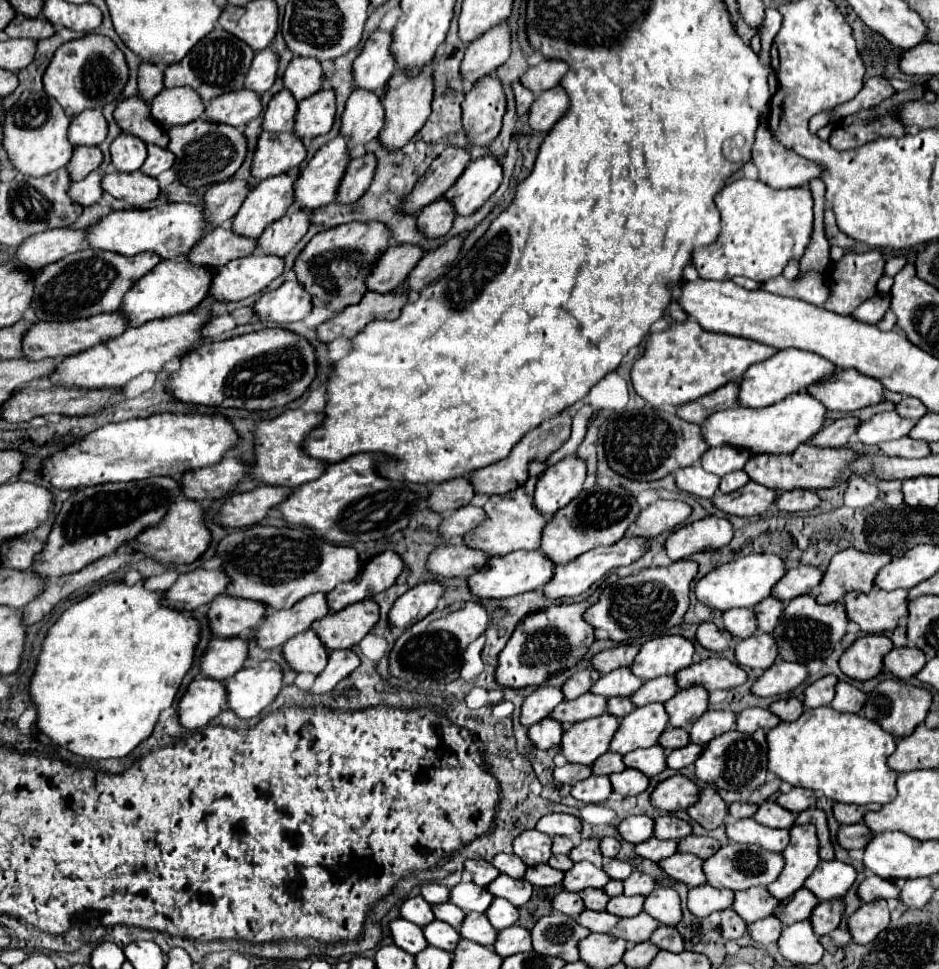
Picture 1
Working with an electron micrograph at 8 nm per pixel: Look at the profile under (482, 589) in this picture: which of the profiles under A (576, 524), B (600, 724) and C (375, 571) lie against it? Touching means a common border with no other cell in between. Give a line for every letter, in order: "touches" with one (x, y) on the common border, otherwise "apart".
A: touches (547, 557)
B: apart
C: apart

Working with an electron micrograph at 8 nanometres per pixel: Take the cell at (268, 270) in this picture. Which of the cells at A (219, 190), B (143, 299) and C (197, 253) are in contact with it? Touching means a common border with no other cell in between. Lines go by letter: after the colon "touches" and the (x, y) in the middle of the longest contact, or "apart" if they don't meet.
A: apart
B: touches (210, 282)
C: touches (234, 259)

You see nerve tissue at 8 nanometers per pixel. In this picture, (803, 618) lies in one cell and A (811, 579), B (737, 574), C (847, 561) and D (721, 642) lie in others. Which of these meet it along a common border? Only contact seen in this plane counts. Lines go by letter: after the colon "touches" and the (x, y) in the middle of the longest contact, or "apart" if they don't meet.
A: touches (798, 595)
B: apart
C: touches (823, 603)
D: apart

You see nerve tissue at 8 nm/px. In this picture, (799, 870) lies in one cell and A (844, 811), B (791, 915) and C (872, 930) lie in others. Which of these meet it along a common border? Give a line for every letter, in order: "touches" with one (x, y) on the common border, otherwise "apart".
A: apart
B: touches (792, 894)
C: apart

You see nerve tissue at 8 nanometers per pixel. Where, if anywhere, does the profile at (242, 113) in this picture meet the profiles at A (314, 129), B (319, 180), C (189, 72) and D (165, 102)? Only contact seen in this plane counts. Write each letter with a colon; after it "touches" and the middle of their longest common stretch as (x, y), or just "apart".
A: apart
B: apart
C: touches (224, 93)
D: touches (203, 111)

